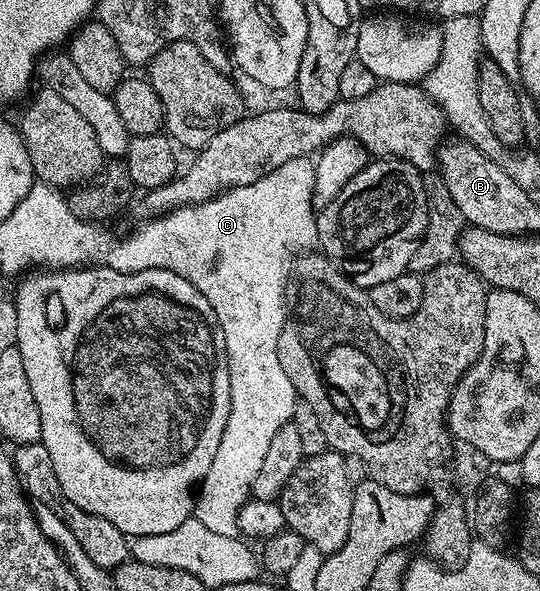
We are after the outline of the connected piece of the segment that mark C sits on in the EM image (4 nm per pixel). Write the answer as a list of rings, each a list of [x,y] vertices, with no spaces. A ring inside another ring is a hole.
[[[311,161],[290,162],[273,174],[262,176],[262,180],[254,180],[254,184],[235,186],[216,198],[180,206],[145,221],[148,223],[141,230],[122,239],[106,258],[107,265],[127,274],[147,270],[178,272],[182,280],[190,280],[190,284],[210,300],[210,308],[214,308],[214,316],[218,316],[218,324],[222,324],[230,368],[230,416],[226,420],[226,432],[222,432],[222,444],[218,444],[218,456],[214,456],[214,464],[210,472],[206,472],[194,498],[195,518],[206,524],[210,532],[219,532],[222,536],[237,533],[238,512],[252,497],[254,476],[258,476],[262,468],[270,440],[278,428],[293,421],[298,405],[294,384],[290,384],[290,376],[286,376],[282,364],[278,364],[278,336],[286,317],[284,270],[280,267],[280,258],[290,257],[292,245],[306,241],[308,234],[310,238],[310,232],[315,231],[315,179],[316,168]]]

